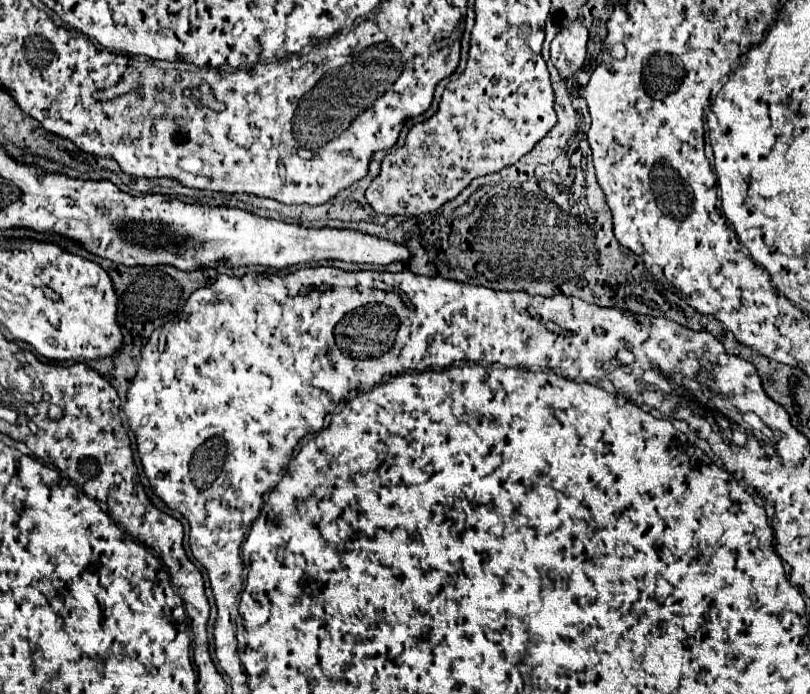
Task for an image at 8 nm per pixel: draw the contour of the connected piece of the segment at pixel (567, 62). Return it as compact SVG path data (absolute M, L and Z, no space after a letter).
M575 21L551 41L551 63L557 67L563 79L569 79L583 67L587 55L587 39L587 27L581 21Z

